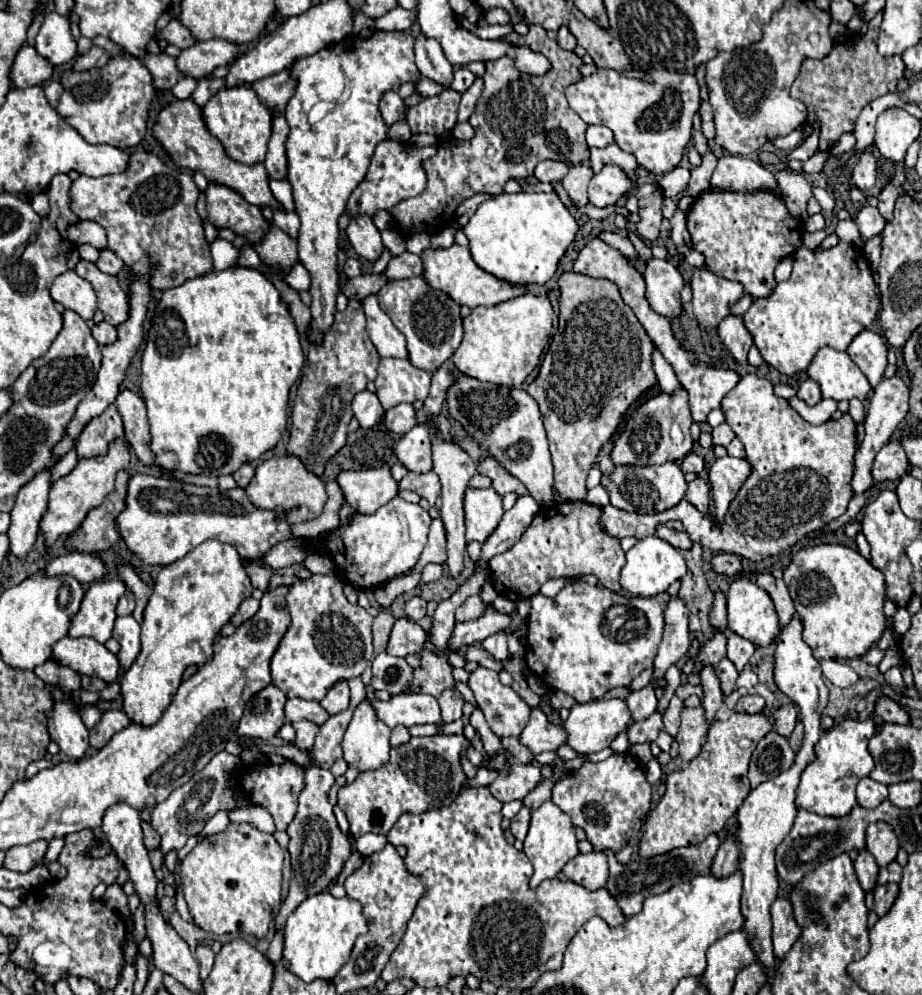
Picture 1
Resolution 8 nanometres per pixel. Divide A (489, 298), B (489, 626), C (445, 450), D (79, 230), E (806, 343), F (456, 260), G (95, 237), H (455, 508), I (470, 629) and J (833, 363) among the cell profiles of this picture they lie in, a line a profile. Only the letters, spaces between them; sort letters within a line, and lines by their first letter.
A F
B I
C H
D G
E
J

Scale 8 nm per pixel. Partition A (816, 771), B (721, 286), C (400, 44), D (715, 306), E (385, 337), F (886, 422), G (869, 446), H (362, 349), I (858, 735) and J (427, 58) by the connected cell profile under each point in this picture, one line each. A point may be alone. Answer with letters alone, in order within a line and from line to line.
A I
B D
C
E
F G
H
J

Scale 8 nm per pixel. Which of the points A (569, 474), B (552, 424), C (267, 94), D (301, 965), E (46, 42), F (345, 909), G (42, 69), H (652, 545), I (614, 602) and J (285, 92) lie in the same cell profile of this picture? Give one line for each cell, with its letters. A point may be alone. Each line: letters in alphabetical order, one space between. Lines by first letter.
A B
C J
D F
E
G
H
I

